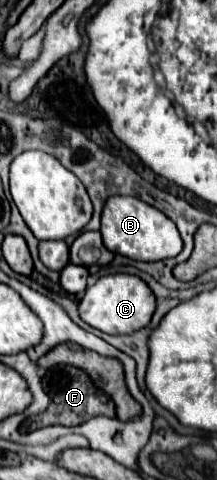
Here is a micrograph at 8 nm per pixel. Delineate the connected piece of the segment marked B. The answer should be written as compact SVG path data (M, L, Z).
M109 197L101 215L101 235L109 251L135 261L161 261L181 253L183 241L173 221L137 197Z

